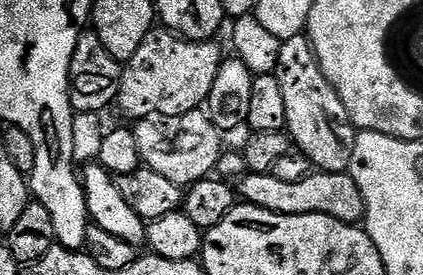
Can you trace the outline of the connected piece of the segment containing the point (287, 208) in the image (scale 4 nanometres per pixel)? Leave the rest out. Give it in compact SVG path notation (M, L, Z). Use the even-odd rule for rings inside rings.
M314 170L309 176L300 178L300 182L280 182L280 178L273 174L247 174L240 181L240 196L245 203L272 210L276 214L324 214L355 226L361 225L366 215L360 186L356 186L353 178L344 172Z

